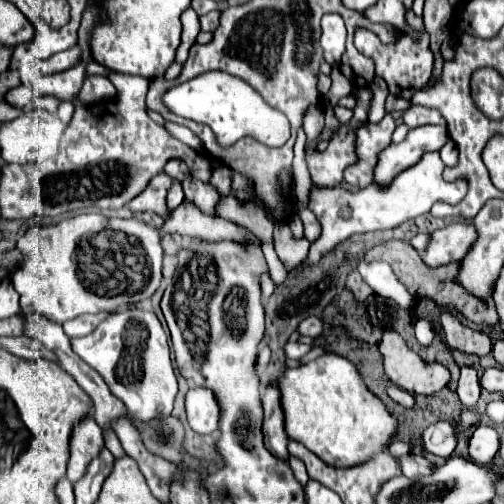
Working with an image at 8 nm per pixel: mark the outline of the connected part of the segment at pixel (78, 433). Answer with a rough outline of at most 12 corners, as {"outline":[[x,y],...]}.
{"outline":[[88,414],[70,438],[68,480],[76,482],[104,448],[102,430]]}

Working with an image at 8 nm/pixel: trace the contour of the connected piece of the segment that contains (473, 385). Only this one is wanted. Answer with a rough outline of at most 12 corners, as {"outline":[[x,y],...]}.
{"outline":[[464,366],[458,380],[458,396],[466,407],[480,397],[477,370]]}

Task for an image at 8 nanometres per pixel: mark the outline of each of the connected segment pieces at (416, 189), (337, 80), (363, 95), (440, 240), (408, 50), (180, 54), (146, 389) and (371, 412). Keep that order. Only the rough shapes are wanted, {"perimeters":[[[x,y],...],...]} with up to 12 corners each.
{"perimeters":[[[438,152],[388,188],[314,188],[318,262],[352,234],[396,228],[458,204],[468,184],[444,182]],[[332,68],[326,106],[336,106],[340,98],[352,93],[353,84]],[[360,88],[352,120],[324,152],[306,152],[314,186],[338,186],[358,160],[354,134],[366,122],[372,92]],[[470,222],[430,234],[422,262],[436,268],[462,260],[476,240]],[[406,10],[394,44],[366,50],[392,94],[410,100],[428,84],[434,58],[422,18]],[[192,8],[182,14],[182,40],[174,62],[186,62],[190,46],[200,32]],[[152,310],[114,312],[72,348],[134,426],[178,392]],[[356,366],[286,370],[288,438],[334,468],[388,450],[398,424]]]}

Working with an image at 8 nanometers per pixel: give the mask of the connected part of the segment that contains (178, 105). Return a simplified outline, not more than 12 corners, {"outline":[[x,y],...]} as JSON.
{"outline":[[204,72],[164,94],[210,126],[222,148],[242,136],[290,138],[286,116],[242,78]]}

